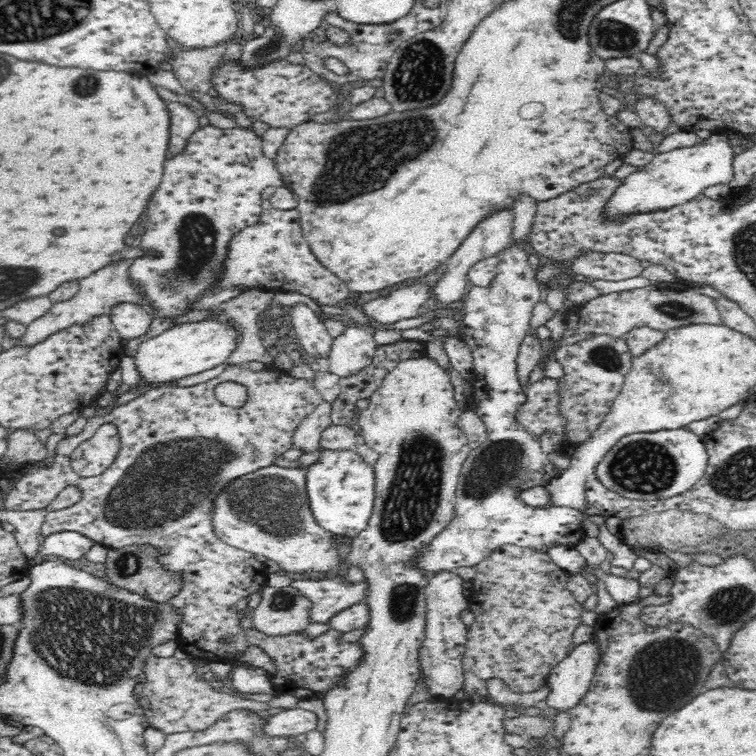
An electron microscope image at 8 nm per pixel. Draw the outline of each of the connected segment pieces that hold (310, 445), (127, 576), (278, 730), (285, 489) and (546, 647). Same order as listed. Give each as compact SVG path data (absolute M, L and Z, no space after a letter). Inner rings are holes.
M323 400L313 413L304 418L293 436L294 449L312 452L320 448L319 440L322 432L333 424L331 410L331 403Z
M136 544L118 549L108 547L107 559L104 562L106 580L136 594L144 594L144 597L154 602L170 602L183 590L184 576L166 569L159 561L160 553L159 548L151 544Z
M299 706L294 710L285 710L277 714L269 712L263 730L270 736L286 736L292 740L299 734L316 730L316 726L318 726L318 716Z
M272 464L229 482L214 503L214 532L218 538L230 546L251 552L256 557L264 556L264 558L276 562L280 569L292 572L292 574L314 576L315 573L322 573L332 576L342 573L345 566L344 561L340 558L340 551L334 548L334 537L336 538L336 536L316 522L311 506L309 506L306 477L304 469L284 468ZM250 524L260 526L260 530L252 528L252 534L250 534Z
M505 544L498 547L490 556L487 556L482 562L479 562L475 567L476 576L472 580L473 588L468 594L469 611L474 615L474 622L470 624L467 630L467 642L465 645L465 653L463 654L463 669L465 681L463 684L464 694L469 696L470 700L486 700L488 699L488 690L486 689L486 680L490 678L501 678L514 692L527 693L538 689L549 688L549 674L551 670L562 660L568 656L572 650L572 635L576 627L582 623L582 603L574 599L574 595L568 591L567 581L569 574L563 568L560 568L552 562L550 555L547 552L538 551L533 548L521 547L513 544Z

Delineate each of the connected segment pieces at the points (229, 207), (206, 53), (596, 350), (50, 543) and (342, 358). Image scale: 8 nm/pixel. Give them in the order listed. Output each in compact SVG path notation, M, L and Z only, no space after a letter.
M206 126L206 128L199 128L196 132L193 132L186 142L186 150L170 160L164 162L164 178L162 178L162 184L158 186L158 190L152 194L150 202L148 202L148 210L146 210L146 230L140 238L140 246L146 248L144 254L148 256L136 256L133 258L132 264L129 268L129 275L131 281L135 283L135 286L139 286L141 292L145 292L147 299L158 308L155 310L154 317L169 317L173 320L173 324L180 324L182 322L200 322L206 318L215 318L217 311L214 307L209 304L210 299L207 298L208 288L212 286L212 282L216 280L216 274L220 274L221 263L224 262L224 256L226 256L226 248L228 248L228 242L231 238L240 233L242 230L249 228L250 226L255 226L260 222L260 217L262 216L262 190L266 186L280 187L283 186L282 175L278 172L274 159L266 158L264 152L262 151L262 139L256 132L254 128L240 128L236 126L235 128L228 129L218 129L214 126Z
M220 45L211 49L178 49L168 61L185 90L208 93L213 86L213 72L226 48L226 45Z
M594 334L592 338L558 347L555 357L563 368L563 376L556 380L558 411L564 417L564 439L581 445L604 422L631 370L633 354L624 336Z
M64 530L56 534L48 534L44 540L44 554L63 556L68 561L74 561L85 556L95 542L76 531Z
M347 324L344 332L333 339L333 345L325 363L329 372L341 377L357 374L370 364L379 345L368 329Z

